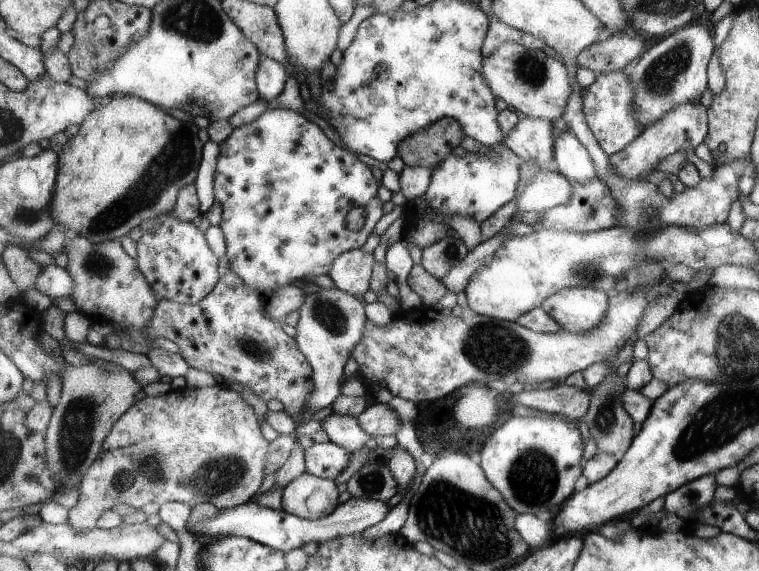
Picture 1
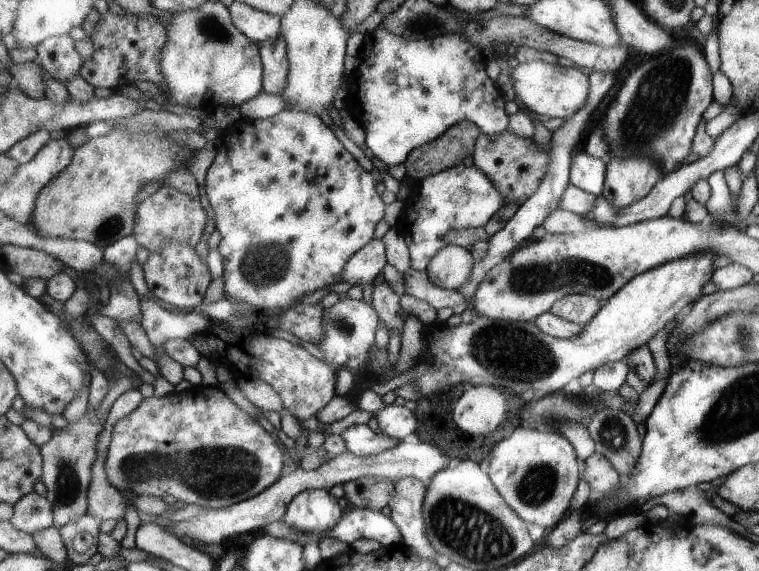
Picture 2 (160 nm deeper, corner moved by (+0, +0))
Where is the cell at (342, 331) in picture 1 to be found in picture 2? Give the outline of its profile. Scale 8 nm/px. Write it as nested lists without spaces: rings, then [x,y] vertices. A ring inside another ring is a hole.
[[[350,297],[326,308],[324,316],[324,339],[316,345],[322,352],[327,363],[335,370],[345,367],[349,358],[367,356],[375,344],[375,334],[379,330],[380,314],[372,303],[356,300]]]

